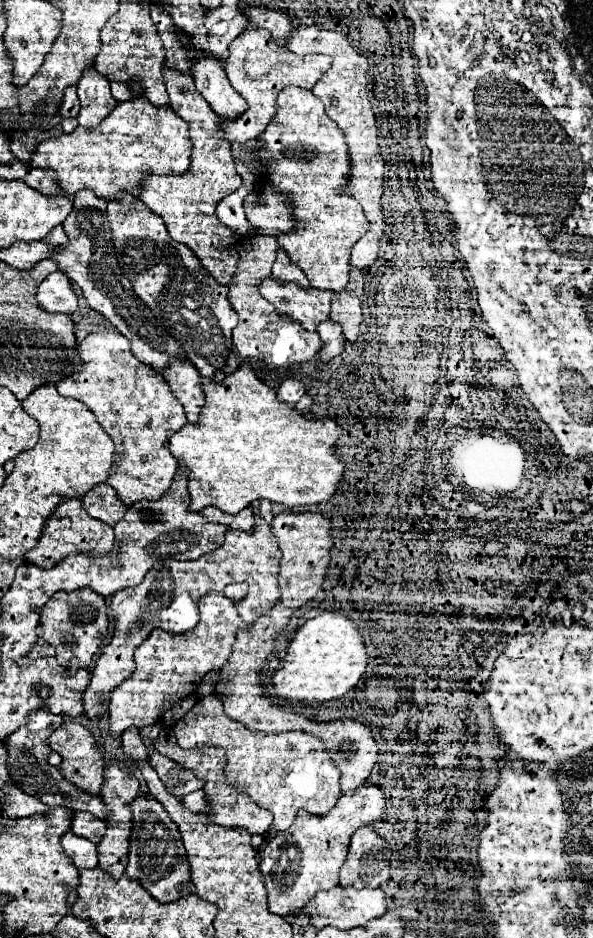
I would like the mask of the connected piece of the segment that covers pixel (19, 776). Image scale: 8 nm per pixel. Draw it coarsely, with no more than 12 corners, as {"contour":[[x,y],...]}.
{"contour":[[45,708],[5,740],[9,776],[47,806],[107,820],[99,796],[47,764],[63,716]]}

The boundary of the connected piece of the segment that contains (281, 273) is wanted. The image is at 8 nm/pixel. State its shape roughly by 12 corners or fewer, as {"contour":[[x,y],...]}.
{"contour":[[285,250],[277,252],[273,278],[295,282],[307,282],[303,272],[289,260]]}

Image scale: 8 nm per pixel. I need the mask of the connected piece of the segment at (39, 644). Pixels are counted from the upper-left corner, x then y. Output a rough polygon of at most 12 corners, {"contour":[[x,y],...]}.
{"contour":[[37,638],[35,646],[27,654],[29,658],[55,656],[55,648]]}

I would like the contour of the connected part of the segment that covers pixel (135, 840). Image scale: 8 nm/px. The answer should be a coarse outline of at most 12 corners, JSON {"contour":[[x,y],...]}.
{"contour":[[135,798],[127,874],[159,902],[191,878],[161,802]]}

